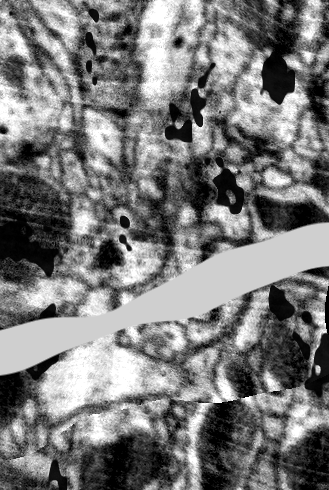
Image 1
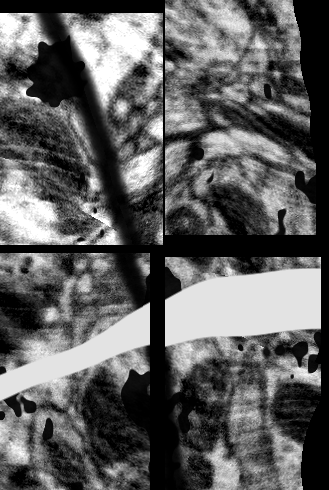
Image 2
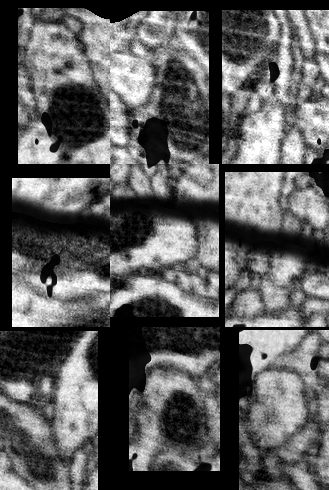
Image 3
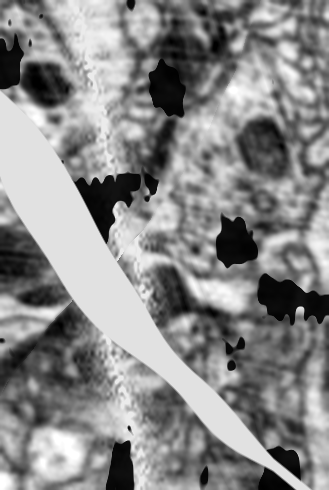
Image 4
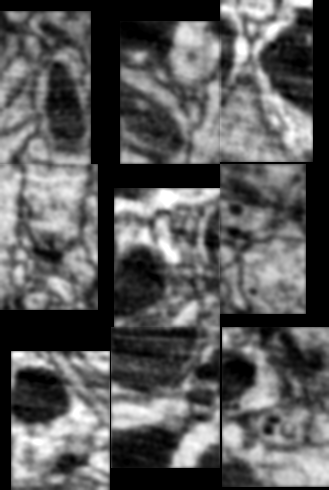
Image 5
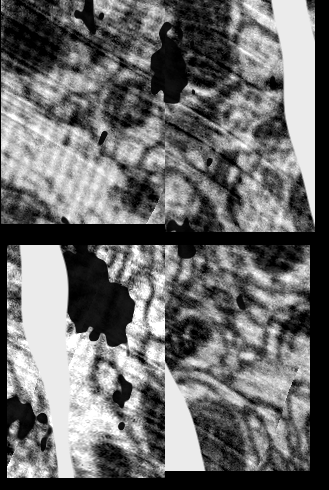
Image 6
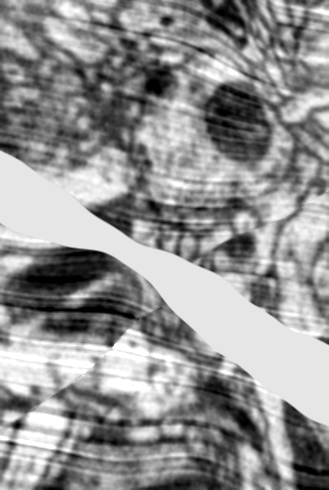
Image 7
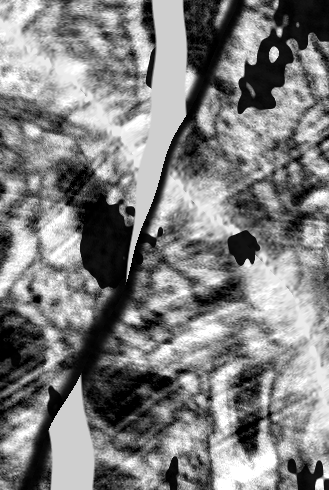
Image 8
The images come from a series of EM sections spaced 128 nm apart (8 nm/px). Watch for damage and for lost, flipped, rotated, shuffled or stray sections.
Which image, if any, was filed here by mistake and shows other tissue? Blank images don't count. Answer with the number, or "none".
none

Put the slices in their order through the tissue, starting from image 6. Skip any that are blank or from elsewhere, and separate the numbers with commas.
6, 7, 4, 3, 5, 1, 2, 8

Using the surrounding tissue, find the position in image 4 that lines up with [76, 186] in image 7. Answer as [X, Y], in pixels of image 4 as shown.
[55, 296]

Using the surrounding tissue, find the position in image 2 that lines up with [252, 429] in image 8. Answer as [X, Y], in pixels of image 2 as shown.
[211, 452]

